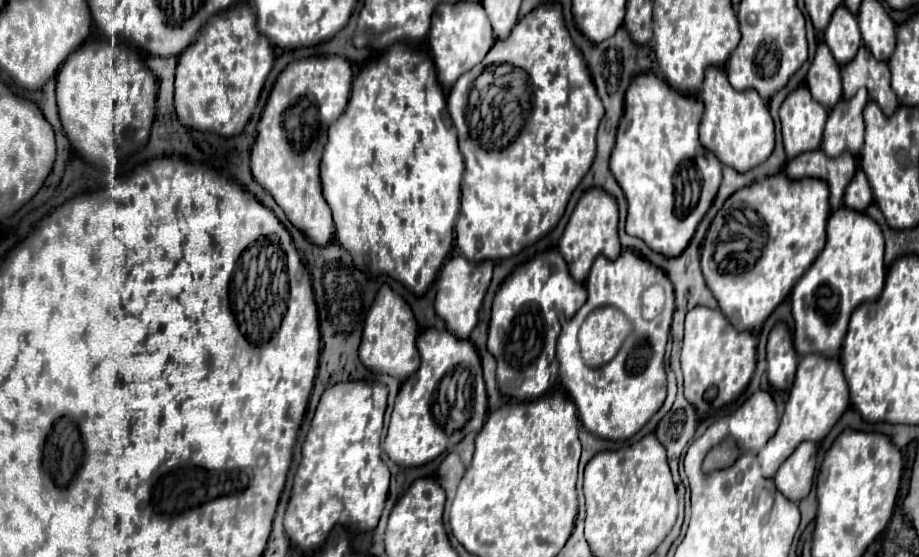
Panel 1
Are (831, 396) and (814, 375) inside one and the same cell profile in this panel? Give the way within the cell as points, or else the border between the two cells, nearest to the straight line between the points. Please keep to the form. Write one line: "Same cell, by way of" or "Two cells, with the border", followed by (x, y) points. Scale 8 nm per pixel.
Same cell, by way of (828, 403), (815, 411)

